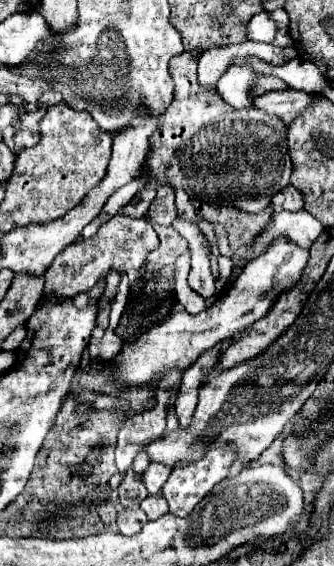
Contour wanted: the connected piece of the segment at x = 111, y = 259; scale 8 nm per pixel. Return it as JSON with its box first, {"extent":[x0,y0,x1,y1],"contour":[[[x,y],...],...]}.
{"extent":[44,214,158,302],"contour":[[[116,214],[110,222],[100,226],[98,234],[92,240],[78,238],[74,244],[66,246],[66,250],[62,250],[60,256],[56,256],[52,266],[46,270],[44,296],[60,302],[76,296],[78,292],[88,292],[92,286],[96,286],[98,280],[106,278],[106,274],[112,268],[120,274],[140,270],[146,262],[146,256],[154,248],[158,248],[158,236],[146,218],[126,220],[124,216]]]}

